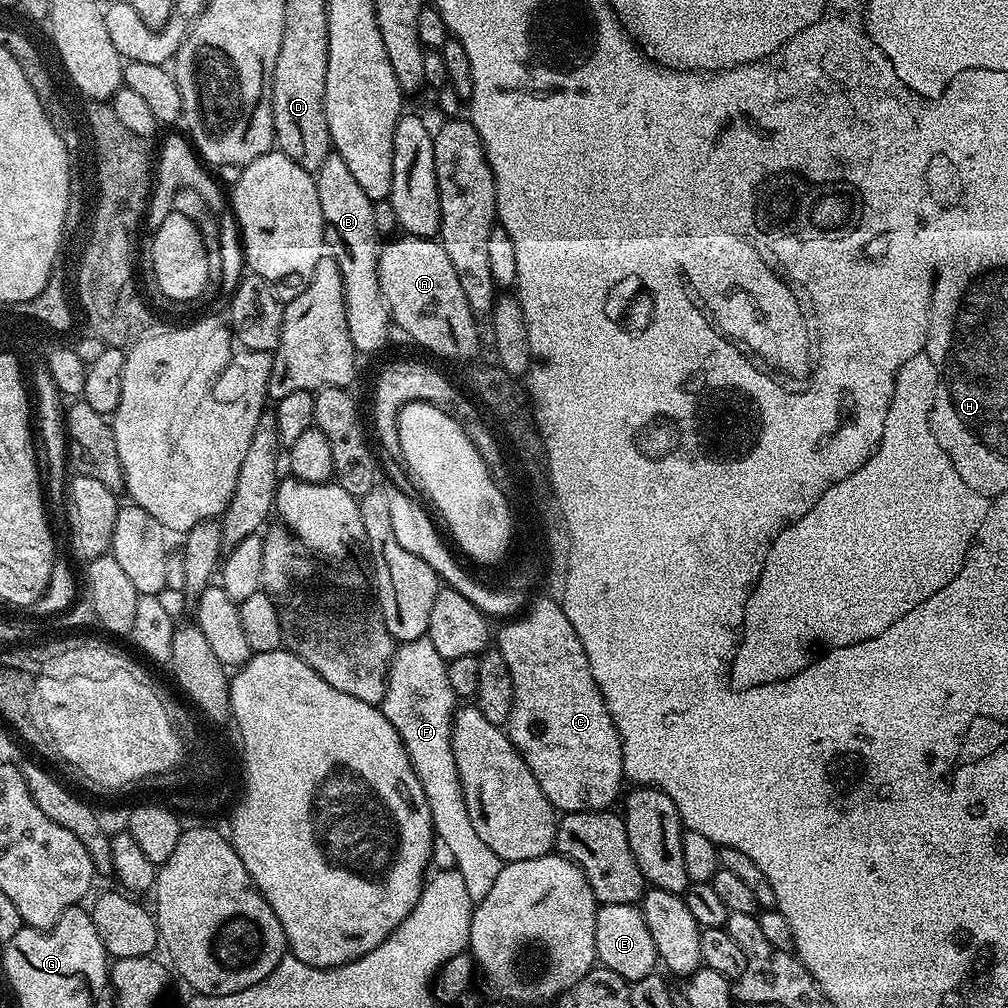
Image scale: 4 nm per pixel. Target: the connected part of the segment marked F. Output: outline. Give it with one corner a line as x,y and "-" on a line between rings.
426,638
403,641
393,651
392,662
388,665
388,685
382,710
390,726
398,730
398,738
402,738
402,746
406,746
410,766
414,766
414,774
418,774
422,783
430,806
433,833
449,845
455,868
465,879
472,902
477,904
489,894
504,862
474,830
466,808
452,749
452,717
457,707
458,697
450,686
448,665
442,654
438,654

